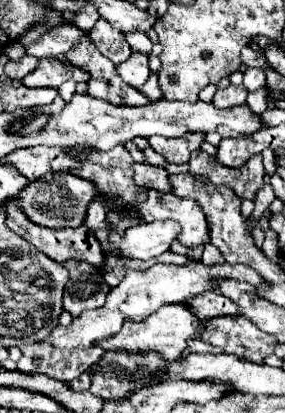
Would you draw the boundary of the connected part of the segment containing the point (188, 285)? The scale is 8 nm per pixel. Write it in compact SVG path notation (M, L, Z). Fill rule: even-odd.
M193 261L187 265L159 263L147 271L129 271L123 277L123 281L111 289L103 307L99 307L95 311L81 313L79 317L75 317L71 321L69 327L57 325L51 331L51 335L37 345L23 345L21 347L23 355L17 361L17 367L19 367L19 371L45 373L45 375L61 379L61 381L71 381L73 377L79 377L83 371L87 371L93 363L97 363L99 357L105 353L103 349L93 347L93 343L99 339L109 339L115 333L119 333L123 321L127 321L127 319L141 321L143 317L147 317L149 313L155 313L159 307L163 307L167 303L187 301L187 299L191 299L203 291L215 289L221 279L241 279L241 281L247 281L251 285L265 287L259 273L247 265L223 263L223 265L209 267L209 265L203 265L201 261Z

